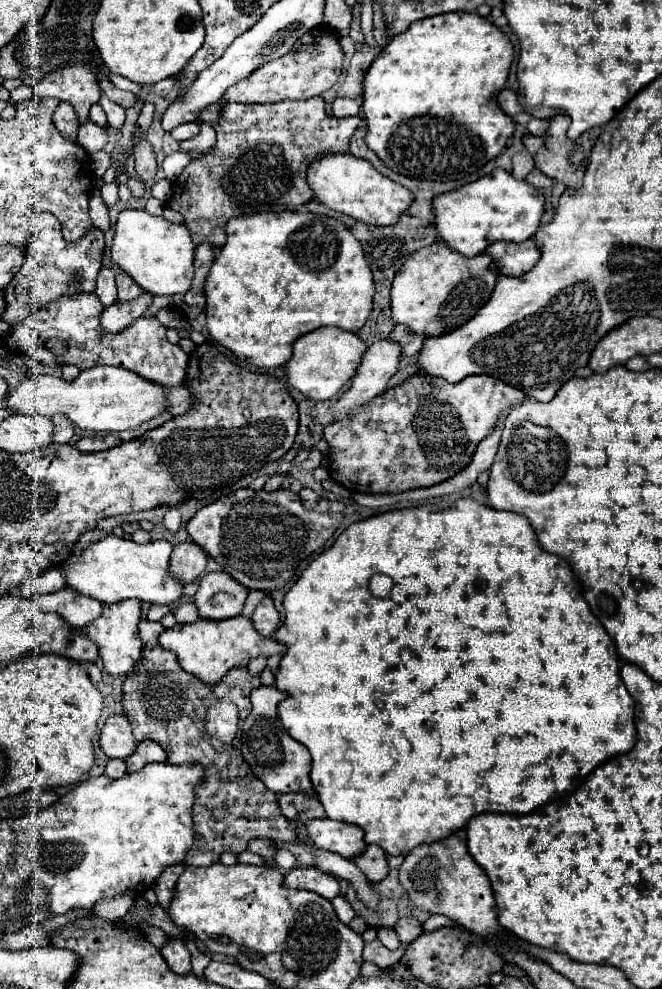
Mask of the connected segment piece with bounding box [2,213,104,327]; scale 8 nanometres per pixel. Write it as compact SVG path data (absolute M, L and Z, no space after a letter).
M42 213L38 227L32 235L32 243L26 255L22 269L14 275L10 285L2 291L6 299L6 311L2 321L10 327L16 327L28 319L36 309L46 307L62 295L78 295L90 293L96 287L96 275L102 267L102 251L104 251L104 233L98 227L88 229L78 241L68 243L62 233L58 221L50 213Z

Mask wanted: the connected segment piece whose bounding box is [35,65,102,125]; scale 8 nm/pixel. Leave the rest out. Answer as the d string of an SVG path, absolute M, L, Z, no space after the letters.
M68 65L66 69L62 69L62 71L58 71L58 73L46 75L46 77L40 81L37 92L35 95L38 95L38 97L56 97L56 99L60 99L60 101L70 103L70 105L74 107L74 111L76 111L76 117L78 117L80 125L88 121L88 111L90 111L90 107L92 107L94 103L98 103L100 93L102 93L102 91L98 89L98 83L96 83L94 73L92 73L90 69L82 69L80 65Z

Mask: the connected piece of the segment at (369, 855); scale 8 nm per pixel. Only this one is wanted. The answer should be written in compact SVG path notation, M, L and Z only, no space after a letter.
M366 845L366 851L360 853L358 857L350 859L364 875L368 881L378 883L386 877L388 865L386 865L386 853L378 845Z

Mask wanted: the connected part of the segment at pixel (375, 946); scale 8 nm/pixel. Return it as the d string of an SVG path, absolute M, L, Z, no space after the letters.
M378 939L364 945L364 961L370 961L378 967L388 967L388 965L398 963L402 953L404 953L404 947L398 947L396 951L390 951Z

